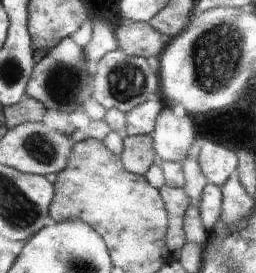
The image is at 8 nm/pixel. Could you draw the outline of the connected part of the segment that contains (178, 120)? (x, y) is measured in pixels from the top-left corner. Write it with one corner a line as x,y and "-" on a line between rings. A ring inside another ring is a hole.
164,105
150,135
157,163
170,160
182,164
197,132
187,113

